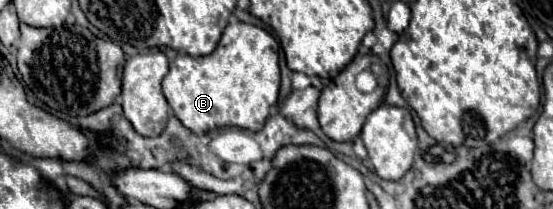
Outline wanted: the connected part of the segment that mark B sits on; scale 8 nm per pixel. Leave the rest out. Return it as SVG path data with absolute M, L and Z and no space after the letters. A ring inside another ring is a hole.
M231 22L209 56L193 58L179 54L163 78L163 94L185 128L203 136L213 128L237 126L259 132L269 116L269 108L279 98L279 44L263 28Z

